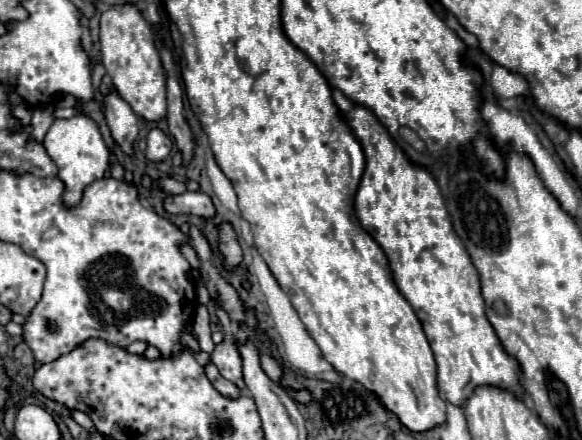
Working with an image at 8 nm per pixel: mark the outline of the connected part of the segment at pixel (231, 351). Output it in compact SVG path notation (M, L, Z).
M225 332L223 342L215 346L213 354L211 354L211 362L215 362L215 366L219 368L219 372L231 380L235 386L241 388L241 392L247 390L245 382L243 382L243 360L241 354L237 350L237 342L235 342L235 334Z

